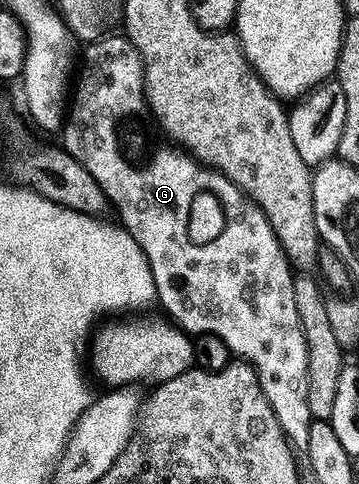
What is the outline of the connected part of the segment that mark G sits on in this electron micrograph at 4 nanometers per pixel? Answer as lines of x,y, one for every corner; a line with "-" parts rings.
117,33
105,34
103,37
89,42
83,48
82,58
78,63
78,74
75,76
74,90
70,95
70,106
66,111
66,118
62,128
62,146
64,150
74,157
98,181
98,185
106,193
109,204
120,214
119,222
125,231
138,241
142,253
148,259
150,273
154,273
154,285
156,286
156,303
164,306
163,314
177,327
187,331
189,336
213,335
222,337
226,341
229,352
237,360
251,363
256,368
256,376
262,385
262,393
268,401
270,407
274,409
274,415
278,417
278,425
282,425
284,435
288,442
292,444
297,452
303,453
306,449
306,436
310,434
310,425
312,424
312,414
310,405
306,402
306,337
302,333
302,321
298,321
298,305
294,305
294,271
288,261
288,256
280,247
278,237
266,221
266,213
261,209
253,199
241,191
238,185
234,185
221,171
214,171
210,167
205,167
198,160
192,158
187,151
165,141
163,138
156,139
157,132
148,128
148,122
153,122
154,116
148,109
148,103
144,99
144,66
140,60
139,53
134,49
134,45
123,34

